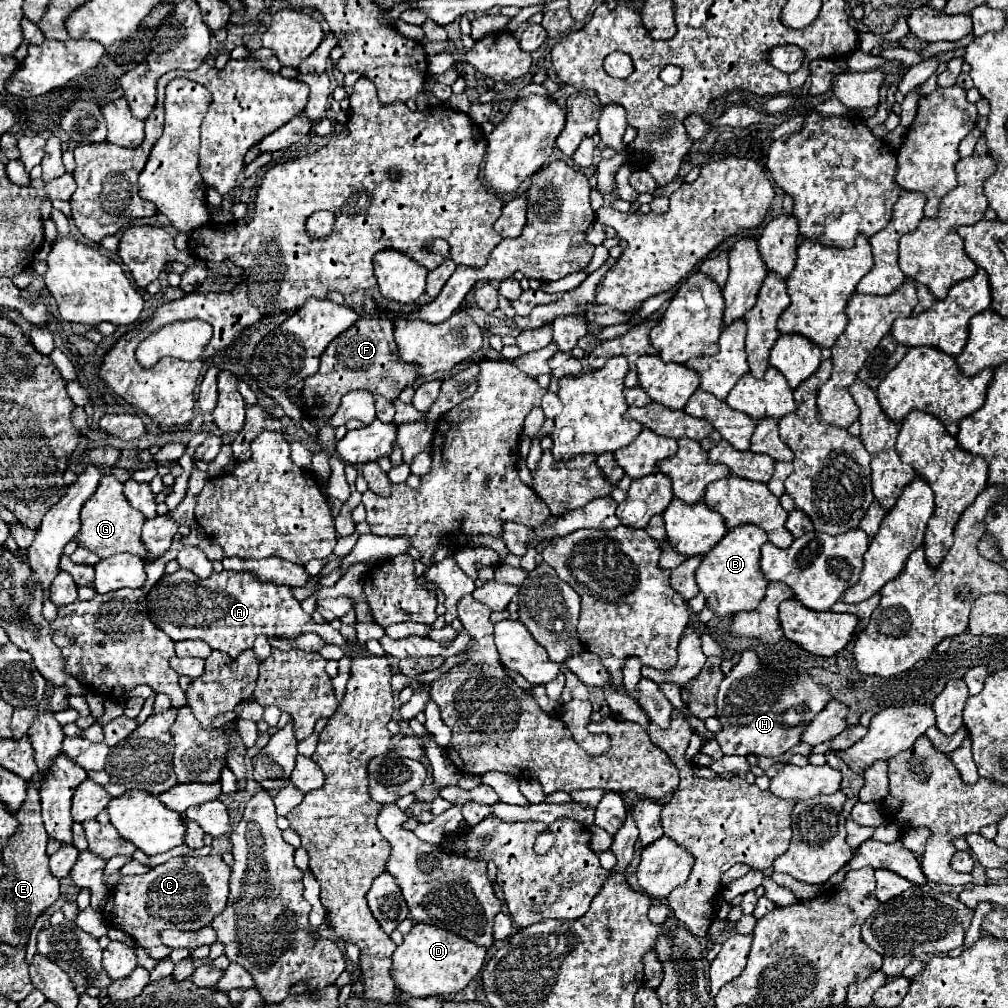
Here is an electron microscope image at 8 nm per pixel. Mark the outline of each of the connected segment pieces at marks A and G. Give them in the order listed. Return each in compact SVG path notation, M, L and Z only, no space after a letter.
M178 569L172 575L164 575L150 589L148 611L152 621L168 633L172 641L200 639L230 657L238 657L244 649L250 649L258 635L298 639L302 633L316 633L326 639L326 643L338 645L344 653L350 651L340 631L332 629L330 623L318 625L304 613L290 585L260 581L250 571L220 571L208 579L200 579L186 569Z
M106 475L100 479L96 493L84 503L84 507L80 511L80 521L82 521L82 527L80 527L78 535L74 537L78 541L78 547L88 549L102 559L106 559L114 553L122 553L122 551L140 555L146 561L152 559L140 539L140 529L142 529L142 523L146 521L146 517L140 511L132 509L130 503L126 503L126 497L122 493L122 483L114 475Z

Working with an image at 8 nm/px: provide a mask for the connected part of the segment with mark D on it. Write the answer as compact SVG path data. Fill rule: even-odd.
M414 925L392 955L392 979L404 995L430 997L462 991L482 969L486 949L434 925Z

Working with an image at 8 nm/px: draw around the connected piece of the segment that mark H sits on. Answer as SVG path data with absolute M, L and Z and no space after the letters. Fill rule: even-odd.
M744 649L738 665L722 679L718 689L718 713L722 731L716 741L724 755L762 755L780 759L788 749L800 743L802 731L808 723L826 707L830 693L812 681L804 669L798 673L786 673L780 669L768 669L754 649Z

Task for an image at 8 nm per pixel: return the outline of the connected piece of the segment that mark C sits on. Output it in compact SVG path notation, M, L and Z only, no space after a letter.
M172 857L168 863L150 869L144 875L124 877L110 893L102 915L108 925L124 929L136 943L150 951L154 959L164 959L170 949L160 941L158 933L164 929L198 931L212 923L224 911L228 901L230 865L222 857Z

